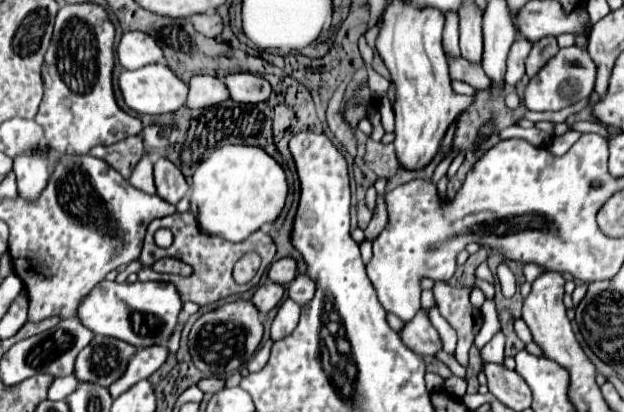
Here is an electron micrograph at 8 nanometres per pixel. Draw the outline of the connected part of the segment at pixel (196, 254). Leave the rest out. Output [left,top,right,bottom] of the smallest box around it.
[139,212,275,306]

